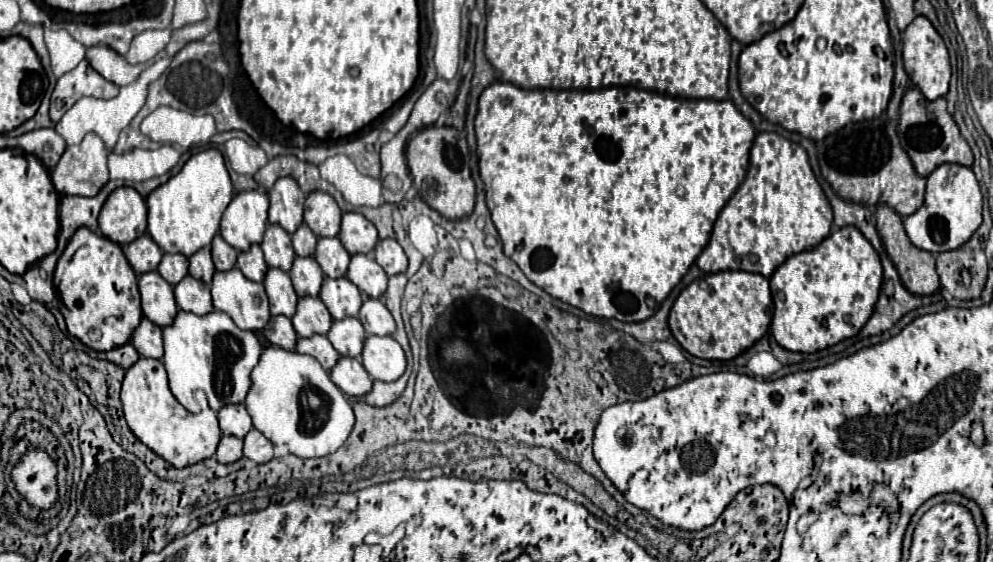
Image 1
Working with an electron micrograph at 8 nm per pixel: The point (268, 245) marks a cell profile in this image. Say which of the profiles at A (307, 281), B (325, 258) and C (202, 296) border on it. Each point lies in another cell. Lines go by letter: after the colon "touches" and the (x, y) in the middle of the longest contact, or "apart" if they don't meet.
A: touches (291, 264)
B: apart
C: apart

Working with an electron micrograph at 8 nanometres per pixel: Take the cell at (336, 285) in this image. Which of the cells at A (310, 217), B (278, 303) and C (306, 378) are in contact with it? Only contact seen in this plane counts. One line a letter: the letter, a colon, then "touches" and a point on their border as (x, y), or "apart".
A: apart
B: apart
C: apart

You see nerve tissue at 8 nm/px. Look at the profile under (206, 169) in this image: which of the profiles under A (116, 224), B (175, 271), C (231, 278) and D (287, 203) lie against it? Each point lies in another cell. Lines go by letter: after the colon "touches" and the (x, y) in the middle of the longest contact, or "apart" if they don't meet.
A: touches (146, 214)
B: touches (177, 252)
C: apart
D: apart

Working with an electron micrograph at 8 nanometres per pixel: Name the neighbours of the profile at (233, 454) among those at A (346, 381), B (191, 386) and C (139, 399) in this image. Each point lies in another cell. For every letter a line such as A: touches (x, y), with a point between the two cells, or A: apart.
A: apart
B: apart
C: touches (217, 444)

